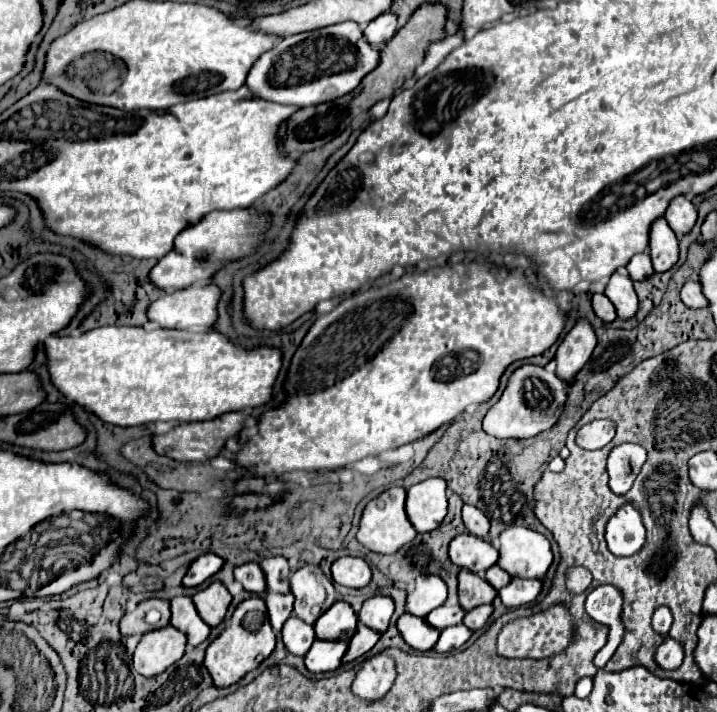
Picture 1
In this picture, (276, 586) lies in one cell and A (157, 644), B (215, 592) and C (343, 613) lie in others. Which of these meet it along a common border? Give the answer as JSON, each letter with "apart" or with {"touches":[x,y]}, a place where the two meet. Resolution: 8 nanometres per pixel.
{"A":"apart","B":"apart","C":"apart"}

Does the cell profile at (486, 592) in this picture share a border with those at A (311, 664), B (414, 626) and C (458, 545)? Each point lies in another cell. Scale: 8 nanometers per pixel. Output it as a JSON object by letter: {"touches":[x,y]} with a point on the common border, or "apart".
{"A":"apart","B":"apart","C":{"touches":[472,571]}}

